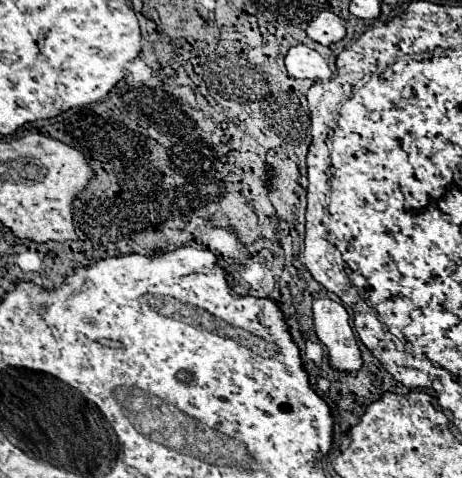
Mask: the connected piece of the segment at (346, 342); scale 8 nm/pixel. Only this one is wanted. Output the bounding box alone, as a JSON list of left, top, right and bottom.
[313,297,363,371]

